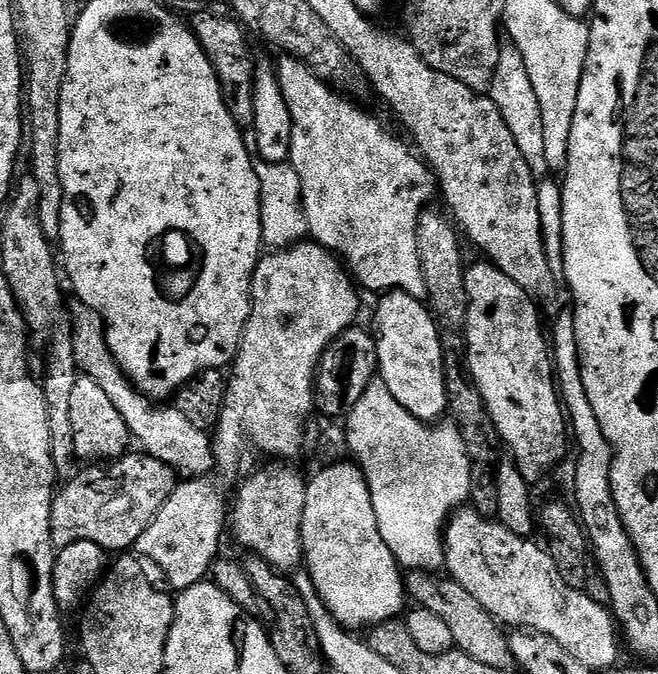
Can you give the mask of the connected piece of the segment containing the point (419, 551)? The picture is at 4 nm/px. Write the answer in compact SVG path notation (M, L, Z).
M373 382L373 384L368 387L368 395L357 402L351 412L348 413L346 417L346 427L348 429L349 453L351 453L353 457L356 455L356 457L354 457L355 463L358 465L360 471L363 472L365 478L368 479L370 498L374 502L374 514L378 518L378 530L382 534L386 546L390 546L390 550L396 560L405 569L430 573L435 573L437 570L443 569L446 564L444 560L444 530L448 527L452 513L465 507L465 505L469 503L474 483L472 478L472 459L470 458L470 454L466 454L466 442L462 442L460 429L451 422L440 422L433 426L431 423L414 418L414 414L410 414L410 410L398 406L394 394L390 394L390 390L383 382Z

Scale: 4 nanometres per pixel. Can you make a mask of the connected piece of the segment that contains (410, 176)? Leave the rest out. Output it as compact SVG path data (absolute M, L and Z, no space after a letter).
M289 54L280 57L274 67L292 119L290 163L302 186L308 236L328 252L336 253L361 289L369 288L375 294L405 292L415 300L424 300L428 291L418 254L418 224L421 214L431 205L428 203L432 195L438 192L432 169L390 129L363 112L356 105L359 103L320 80L303 61Z

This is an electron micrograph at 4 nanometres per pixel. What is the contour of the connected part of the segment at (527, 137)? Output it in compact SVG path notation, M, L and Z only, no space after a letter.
M506 42L501 45L498 70L495 71L490 95L495 105L498 106L499 113L505 118L510 132L514 134L527 165L538 178L543 177L543 174L547 175L549 169L544 148L542 111L540 111L538 97L526 68L525 58L516 44Z

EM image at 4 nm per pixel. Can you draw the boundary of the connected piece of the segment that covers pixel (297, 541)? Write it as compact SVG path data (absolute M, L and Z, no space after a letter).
M268 462L240 488L230 512L230 532L251 555L262 558L279 572L292 574L304 558L302 518L306 510L308 480L300 477L288 462Z

